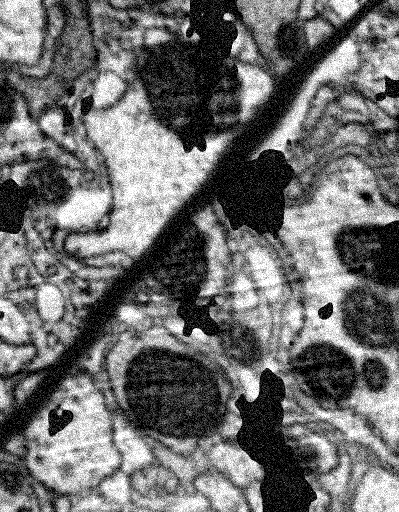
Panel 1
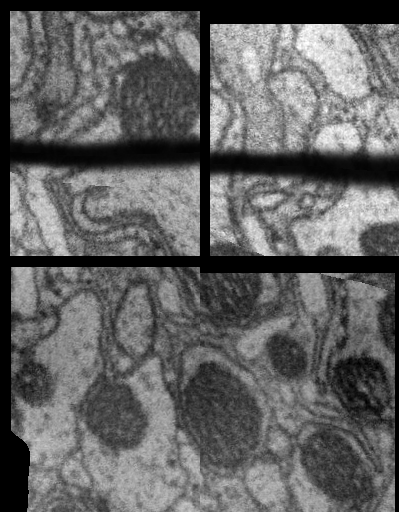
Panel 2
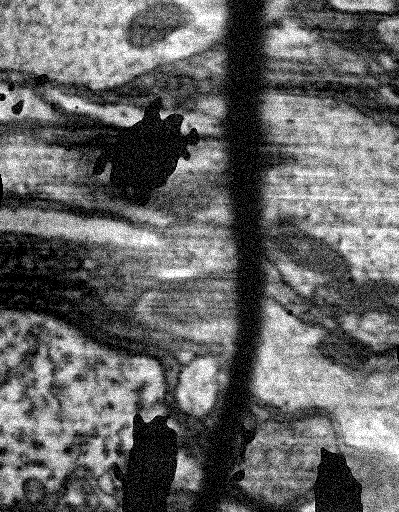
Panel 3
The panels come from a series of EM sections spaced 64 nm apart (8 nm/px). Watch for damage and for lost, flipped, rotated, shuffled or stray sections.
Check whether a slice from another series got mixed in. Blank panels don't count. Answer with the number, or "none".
3

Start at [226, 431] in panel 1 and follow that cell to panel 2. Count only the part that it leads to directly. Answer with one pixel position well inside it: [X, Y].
[279, 443]

